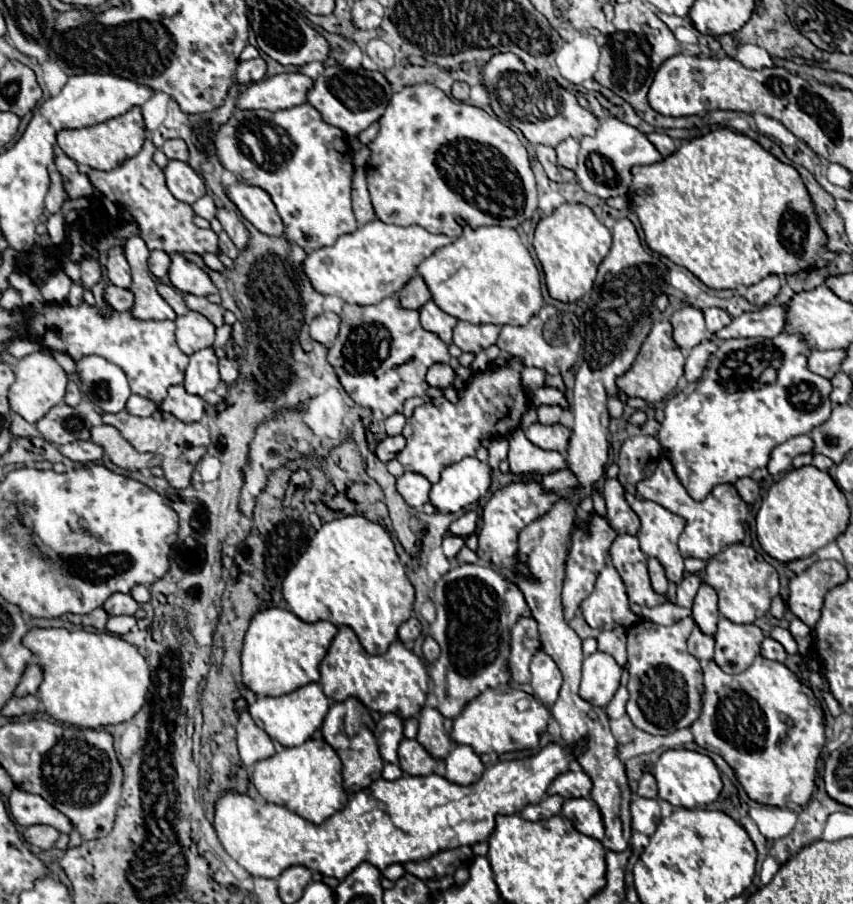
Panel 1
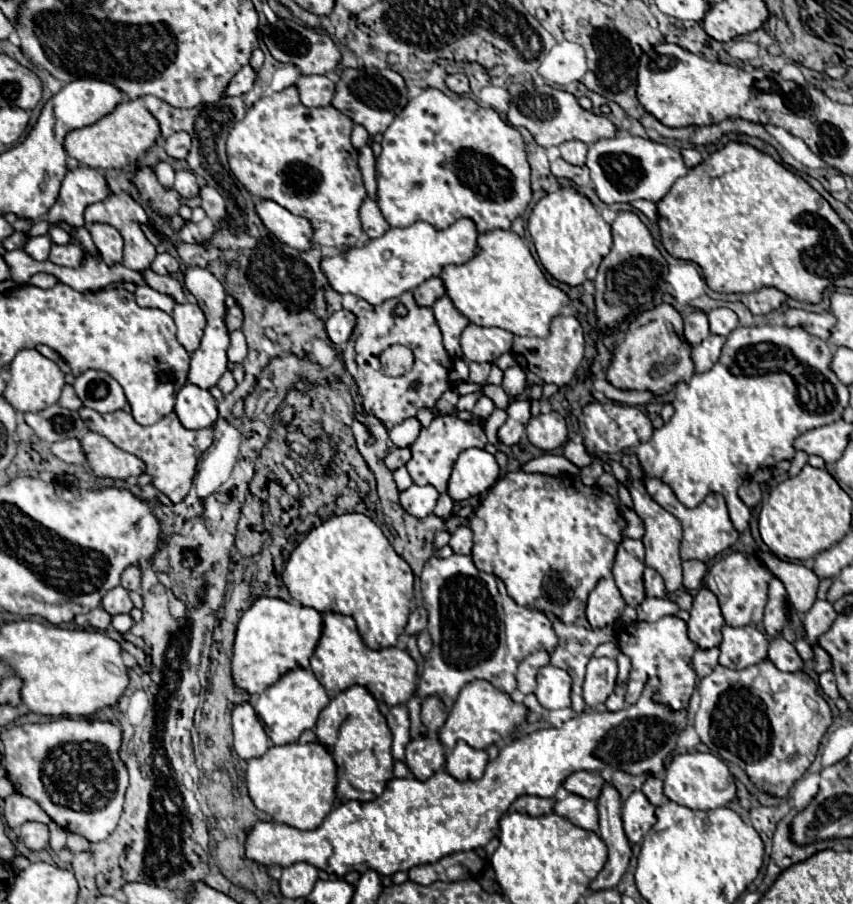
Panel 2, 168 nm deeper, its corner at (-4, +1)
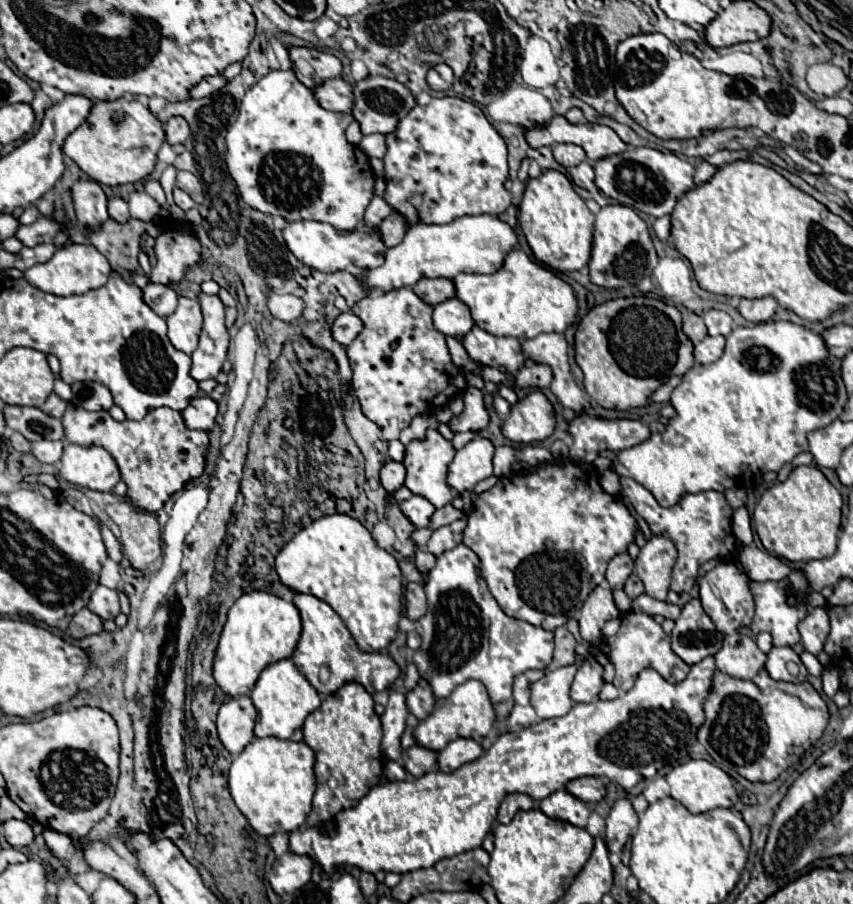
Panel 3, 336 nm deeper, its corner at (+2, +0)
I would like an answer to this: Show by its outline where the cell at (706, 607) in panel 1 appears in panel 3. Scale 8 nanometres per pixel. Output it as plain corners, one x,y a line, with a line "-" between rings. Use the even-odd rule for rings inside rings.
691,599
681,617
675,621
671,633
673,651
689,665
699,663
707,655
715,655
721,647
723,635
717,631
711,617
705,613
699,599

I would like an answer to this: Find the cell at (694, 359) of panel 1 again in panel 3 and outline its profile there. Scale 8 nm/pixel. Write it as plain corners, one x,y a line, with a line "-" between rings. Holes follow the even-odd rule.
707,335
707,337
695,347
695,351
693,351
695,361
697,361
699,365
711,365
711,363
715,363
715,359
721,357
723,347
725,347
725,337
723,337
723,335
717,335
717,337

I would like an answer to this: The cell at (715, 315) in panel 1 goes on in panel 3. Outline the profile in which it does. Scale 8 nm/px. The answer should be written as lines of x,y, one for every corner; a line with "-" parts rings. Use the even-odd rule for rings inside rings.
707,311
703,315
703,321
709,329
709,335
729,335
733,329
733,319
725,311

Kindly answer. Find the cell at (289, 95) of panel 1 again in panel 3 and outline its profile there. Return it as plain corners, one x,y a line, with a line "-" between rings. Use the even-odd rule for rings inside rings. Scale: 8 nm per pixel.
341,77
323,81
319,87
313,87
313,93
315,93
317,103
323,109
351,113
351,105
353,105
351,85
347,81
343,81

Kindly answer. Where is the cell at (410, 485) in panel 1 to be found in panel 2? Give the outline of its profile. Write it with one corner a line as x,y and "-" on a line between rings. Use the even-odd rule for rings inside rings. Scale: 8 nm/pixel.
413,484
409,490
401,492
401,506
415,518
425,518
433,512
439,492
433,486
417,486

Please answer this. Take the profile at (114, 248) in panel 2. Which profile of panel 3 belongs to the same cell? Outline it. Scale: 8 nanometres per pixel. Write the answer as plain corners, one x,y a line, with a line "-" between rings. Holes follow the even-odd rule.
77,181
73,185
73,205
77,221
87,231
97,231
109,219
107,197
95,181

